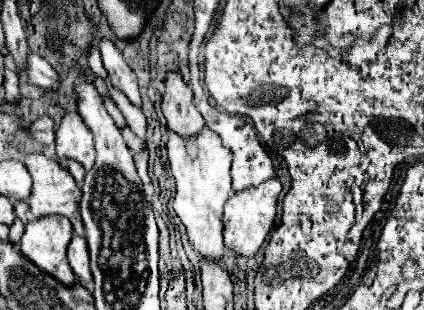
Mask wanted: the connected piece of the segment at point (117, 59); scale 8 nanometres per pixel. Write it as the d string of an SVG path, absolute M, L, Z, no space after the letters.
M102 39L100 43L100 53L102 53L102 61L106 65L106 71L110 75L110 83L114 89L122 91L128 101L136 107L142 107L142 99L140 99L140 91L138 91L138 81L134 71L126 65L124 57L120 55L120 51L114 47L112 41Z

